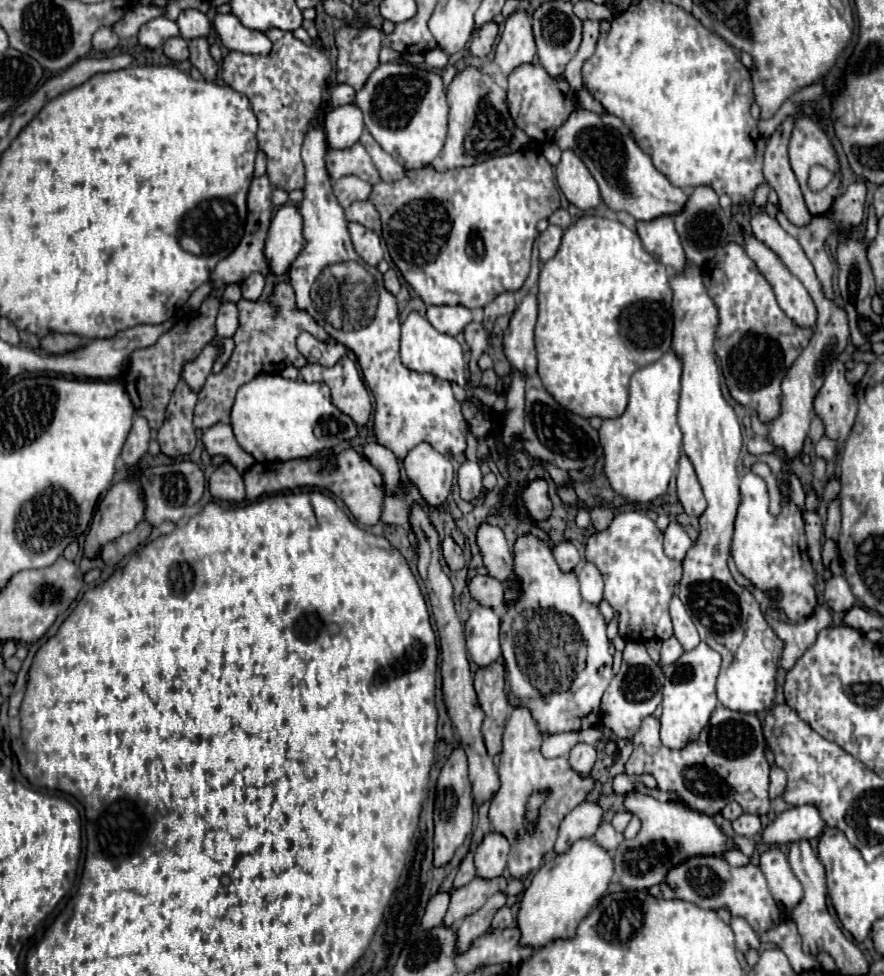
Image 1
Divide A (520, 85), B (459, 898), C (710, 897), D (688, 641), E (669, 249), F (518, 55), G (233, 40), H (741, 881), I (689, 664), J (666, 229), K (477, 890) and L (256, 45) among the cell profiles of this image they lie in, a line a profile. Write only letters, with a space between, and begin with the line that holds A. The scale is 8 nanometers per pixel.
A
B K
C H
D
E J
F
G L
I

